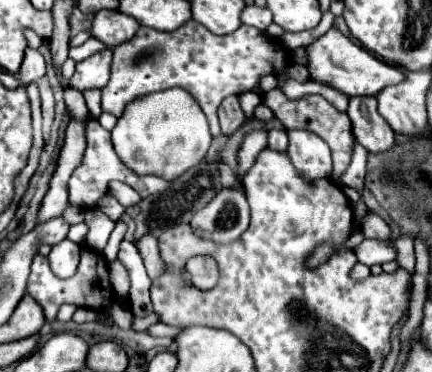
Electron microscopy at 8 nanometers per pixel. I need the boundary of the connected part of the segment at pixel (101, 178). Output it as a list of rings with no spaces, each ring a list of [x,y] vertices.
[[[90,118],[86,122],[86,150],[82,156],[82,164],[74,170],[68,186],[70,186],[70,204],[80,206],[80,208],[92,208],[96,206],[96,200],[100,196],[106,194],[108,190],[108,182],[112,180],[120,180],[124,184],[130,184],[142,198],[150,196],[150,194],[162,194],[162,190],[166,190],[166,186],[170,186],[170,182],[158,178],[158,176],[138,176],[134,174],[128,166],[124,166],[124,162],[116,156],[114,148],[112,148],[112,140],[110,140],[110,132],[104,130],[96,118]]]

